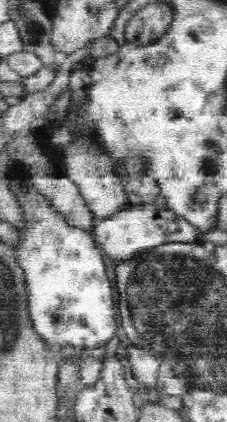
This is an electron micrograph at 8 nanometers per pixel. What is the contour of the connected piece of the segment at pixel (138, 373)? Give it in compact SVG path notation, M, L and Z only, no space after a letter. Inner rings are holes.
M131 344L128 346L127 358L127 373L142 381L150 390L155 389L160 370L156 357L147 349Z

